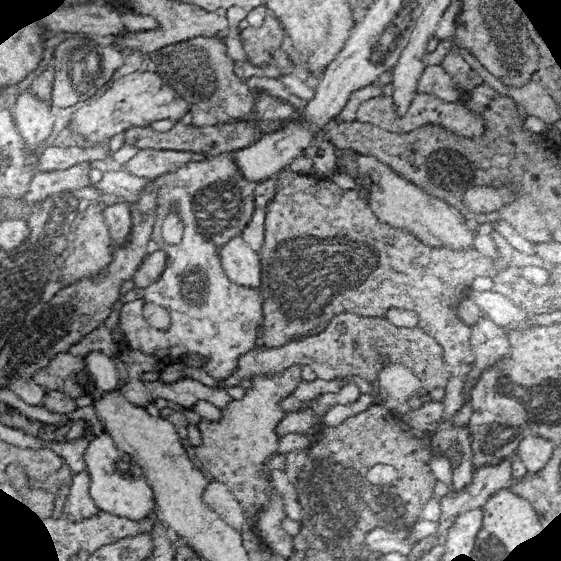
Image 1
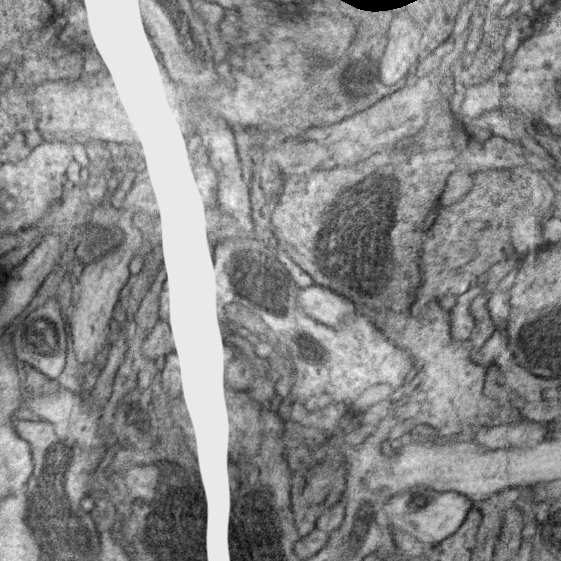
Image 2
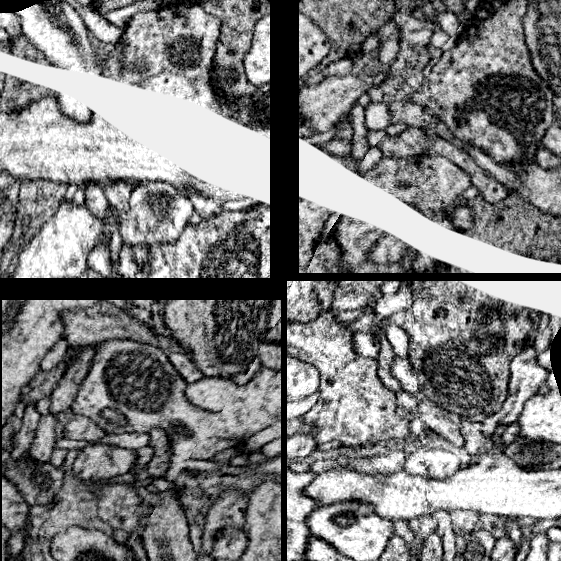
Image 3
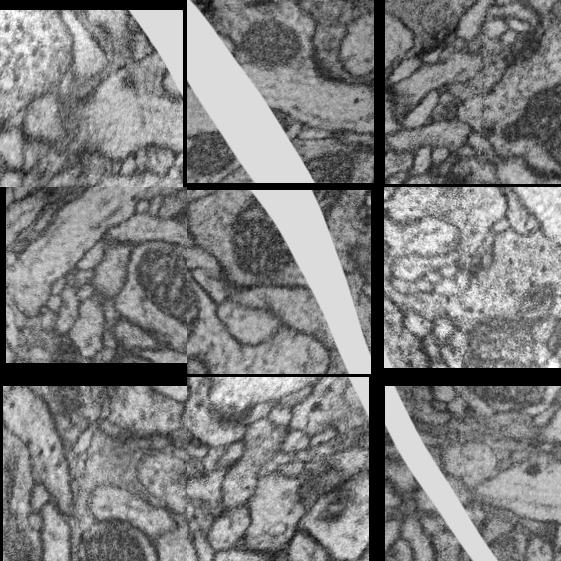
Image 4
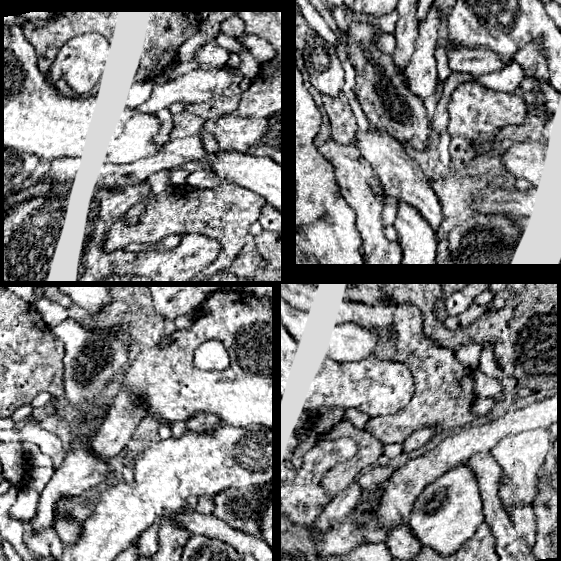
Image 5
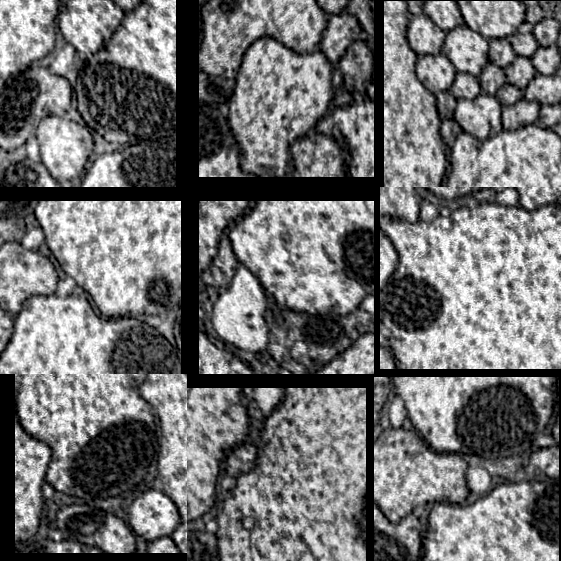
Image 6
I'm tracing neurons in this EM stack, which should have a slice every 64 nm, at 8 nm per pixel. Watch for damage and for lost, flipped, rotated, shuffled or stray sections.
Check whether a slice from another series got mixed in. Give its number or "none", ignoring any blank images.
6

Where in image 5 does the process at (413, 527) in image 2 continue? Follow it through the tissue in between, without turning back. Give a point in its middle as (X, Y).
(446, 514)

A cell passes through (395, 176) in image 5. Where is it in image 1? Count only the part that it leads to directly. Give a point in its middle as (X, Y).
(33, 116)

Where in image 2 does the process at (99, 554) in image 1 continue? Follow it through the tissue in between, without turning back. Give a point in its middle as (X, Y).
(493, 511)

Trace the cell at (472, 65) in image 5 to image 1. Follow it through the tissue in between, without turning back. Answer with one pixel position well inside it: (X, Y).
(116, 183)

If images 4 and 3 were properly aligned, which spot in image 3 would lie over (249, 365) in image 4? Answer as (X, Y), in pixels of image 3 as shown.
(241, 401)

